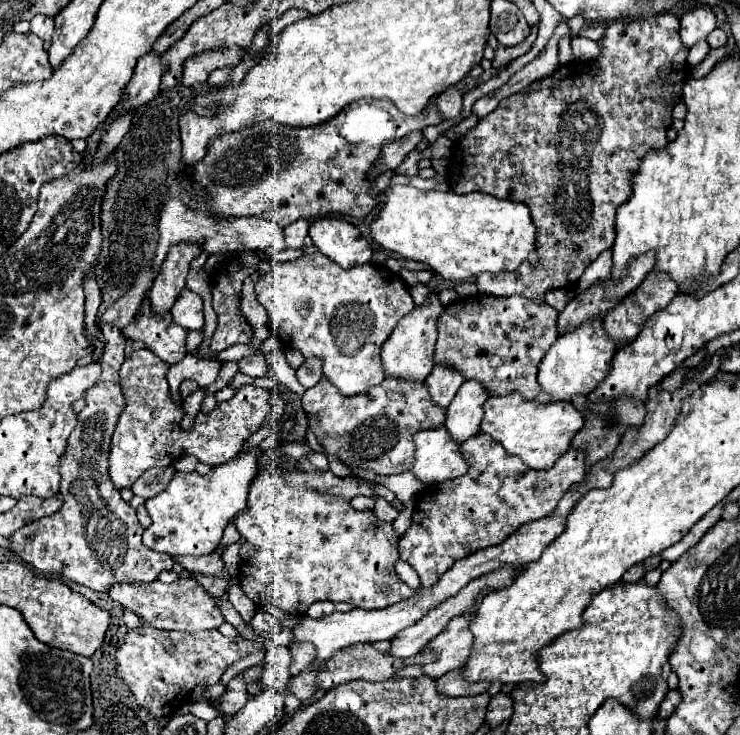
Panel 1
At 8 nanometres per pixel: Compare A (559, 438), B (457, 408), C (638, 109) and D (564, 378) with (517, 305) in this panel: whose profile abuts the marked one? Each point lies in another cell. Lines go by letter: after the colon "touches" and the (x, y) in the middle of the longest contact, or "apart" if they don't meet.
A: touches (511, 392)
B: touches (481, 383)
C: touches (511, 294)
D: touches (541, 360)

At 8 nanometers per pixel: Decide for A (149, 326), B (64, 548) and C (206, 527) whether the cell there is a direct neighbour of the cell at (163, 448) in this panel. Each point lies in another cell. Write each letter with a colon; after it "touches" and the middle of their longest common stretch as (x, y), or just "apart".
A: touches (156, 357)
B: touches (115, 426)
C: touches (228, 459)

